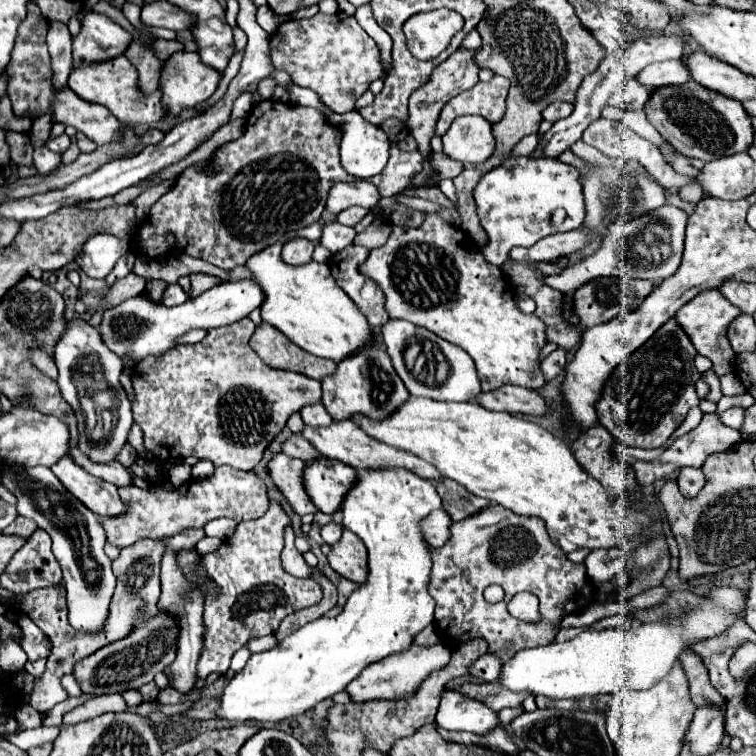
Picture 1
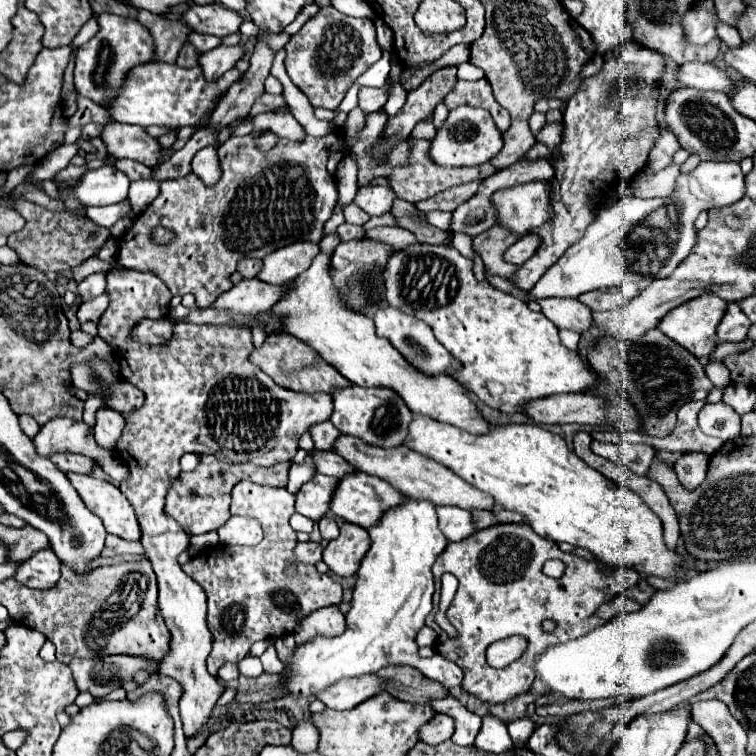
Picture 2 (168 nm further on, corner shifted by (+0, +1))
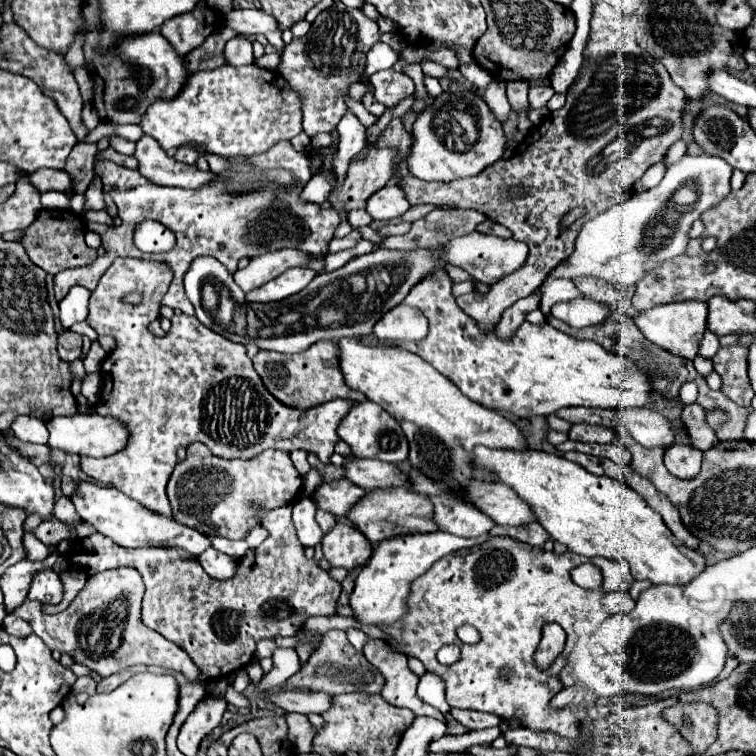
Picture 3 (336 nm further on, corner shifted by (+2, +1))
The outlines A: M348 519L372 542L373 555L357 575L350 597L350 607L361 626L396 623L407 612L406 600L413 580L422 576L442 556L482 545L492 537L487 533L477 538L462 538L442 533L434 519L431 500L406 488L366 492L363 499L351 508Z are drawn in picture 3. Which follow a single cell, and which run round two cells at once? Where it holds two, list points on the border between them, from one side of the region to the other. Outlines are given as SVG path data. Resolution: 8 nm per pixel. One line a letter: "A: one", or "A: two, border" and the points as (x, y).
A: two, border (439, 531), (435, 530), (427, 534), (398, 535), (395, 538), (379, 540), (374, 545)

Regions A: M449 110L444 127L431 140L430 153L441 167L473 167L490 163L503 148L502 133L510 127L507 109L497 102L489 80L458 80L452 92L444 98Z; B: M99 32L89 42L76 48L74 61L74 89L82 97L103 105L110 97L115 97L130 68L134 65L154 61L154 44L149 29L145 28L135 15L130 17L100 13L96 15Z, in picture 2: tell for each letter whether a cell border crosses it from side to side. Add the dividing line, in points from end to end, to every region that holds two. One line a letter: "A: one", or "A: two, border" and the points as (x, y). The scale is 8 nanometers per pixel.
A: two, border (449, 111), (463, 104), (482, 107), (490, 114), (494, 125), (502, 132)
B: one

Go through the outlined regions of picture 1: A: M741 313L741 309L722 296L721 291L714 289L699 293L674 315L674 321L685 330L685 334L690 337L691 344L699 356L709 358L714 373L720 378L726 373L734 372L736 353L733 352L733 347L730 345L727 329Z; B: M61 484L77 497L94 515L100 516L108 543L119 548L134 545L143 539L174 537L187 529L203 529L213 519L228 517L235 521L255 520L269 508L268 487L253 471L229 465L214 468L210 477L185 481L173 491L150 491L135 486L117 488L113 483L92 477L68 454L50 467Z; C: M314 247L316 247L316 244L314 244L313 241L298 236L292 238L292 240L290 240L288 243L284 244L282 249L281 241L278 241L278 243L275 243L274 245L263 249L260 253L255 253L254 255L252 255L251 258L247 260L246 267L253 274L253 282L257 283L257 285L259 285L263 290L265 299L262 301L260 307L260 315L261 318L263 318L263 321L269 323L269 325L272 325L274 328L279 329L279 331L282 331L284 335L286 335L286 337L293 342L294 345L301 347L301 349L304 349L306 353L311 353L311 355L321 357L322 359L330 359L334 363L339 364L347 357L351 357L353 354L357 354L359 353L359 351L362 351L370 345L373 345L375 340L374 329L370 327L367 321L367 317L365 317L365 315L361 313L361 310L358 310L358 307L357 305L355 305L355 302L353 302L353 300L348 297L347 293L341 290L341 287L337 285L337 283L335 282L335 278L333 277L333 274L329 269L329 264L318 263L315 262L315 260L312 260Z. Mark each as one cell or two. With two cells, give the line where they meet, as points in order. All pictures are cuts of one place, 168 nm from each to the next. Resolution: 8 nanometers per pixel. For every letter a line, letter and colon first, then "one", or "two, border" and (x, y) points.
A: one
B: two, border (118, 488), (117, 493), (119, 497), (127, 505), (125, 512), (119, 516), (100, 517)
C: two, border (281, 249), (281, 259), (293, 266), (311, 260)

